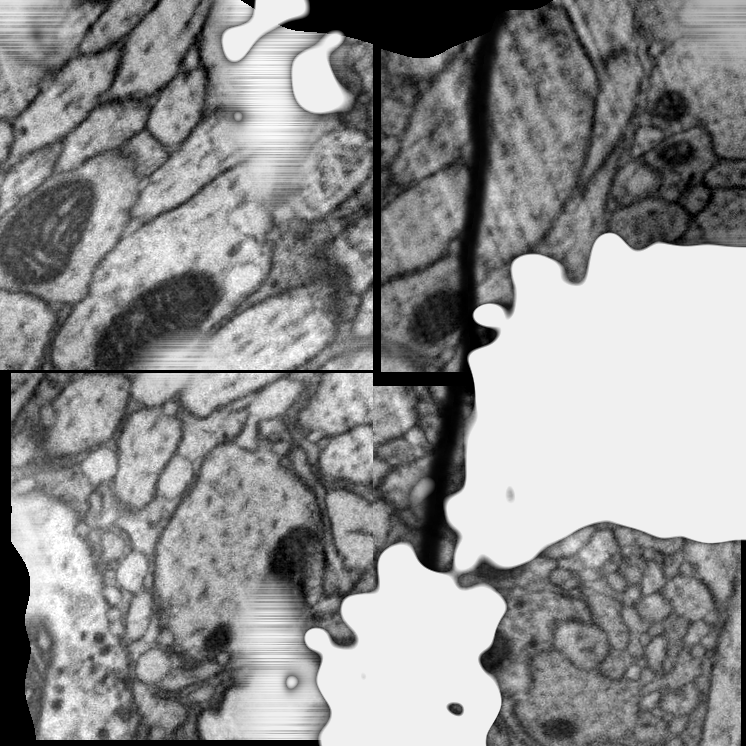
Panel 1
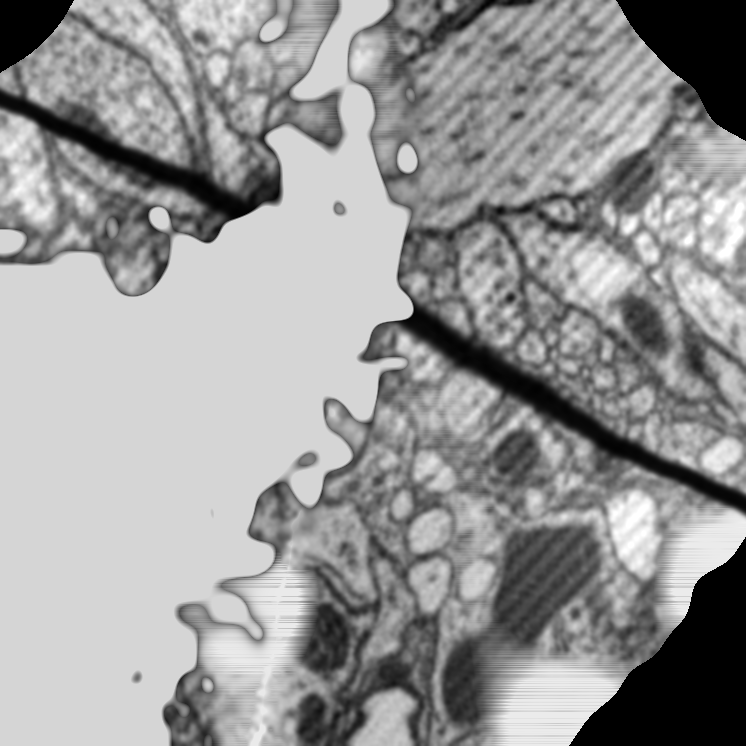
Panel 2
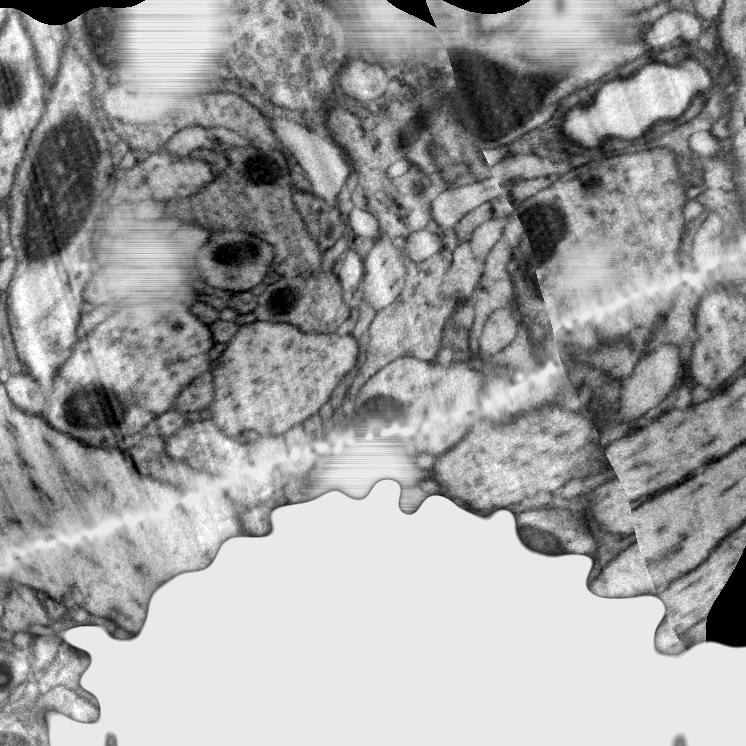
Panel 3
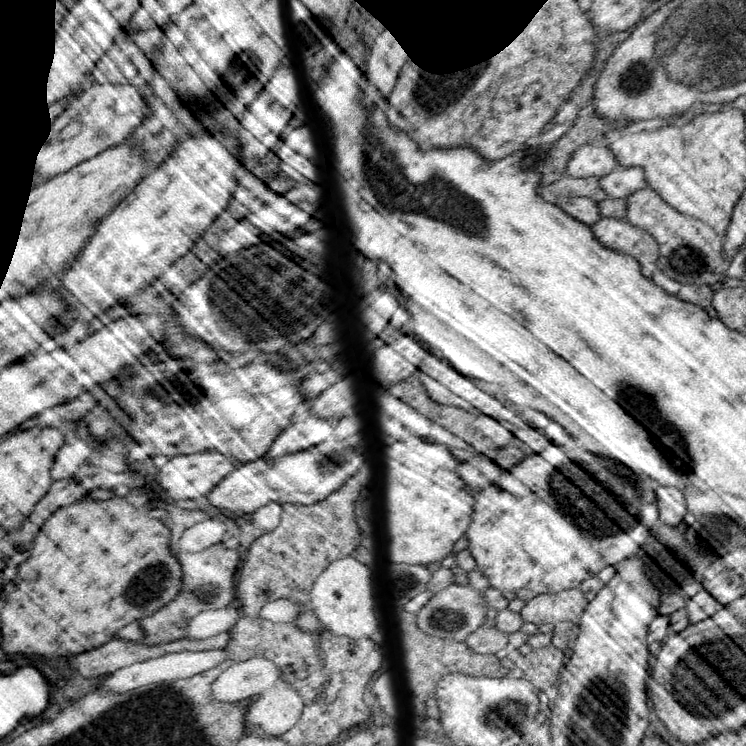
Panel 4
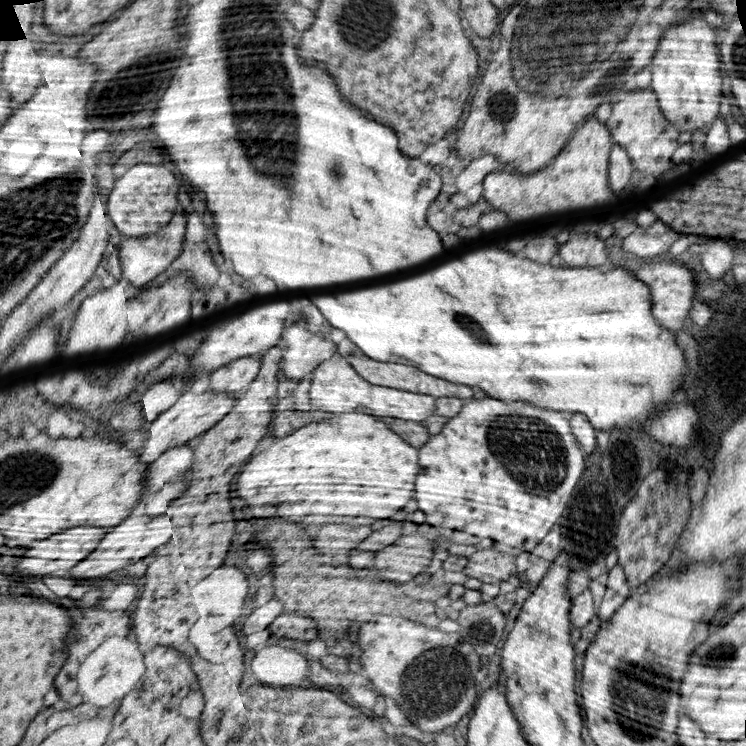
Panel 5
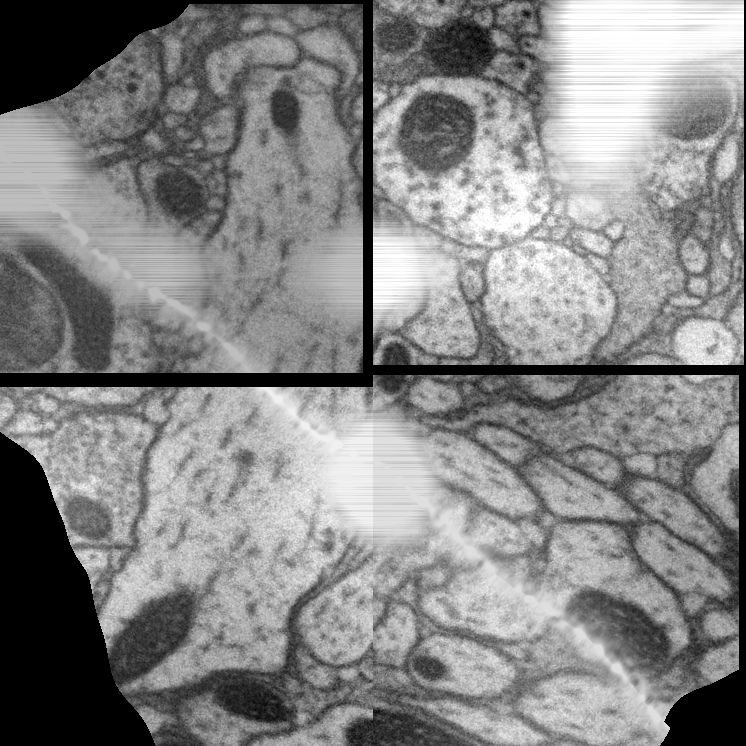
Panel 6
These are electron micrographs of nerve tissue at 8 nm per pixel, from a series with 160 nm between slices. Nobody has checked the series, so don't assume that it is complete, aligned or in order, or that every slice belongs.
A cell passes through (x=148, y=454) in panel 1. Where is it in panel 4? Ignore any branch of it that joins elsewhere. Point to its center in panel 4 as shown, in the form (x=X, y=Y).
(x=9, y=480)

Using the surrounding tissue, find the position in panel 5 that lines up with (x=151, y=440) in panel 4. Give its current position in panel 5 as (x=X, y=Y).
(x=53, y=516)

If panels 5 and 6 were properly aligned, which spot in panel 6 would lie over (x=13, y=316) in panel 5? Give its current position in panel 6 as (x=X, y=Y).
(x=441, y=722)

